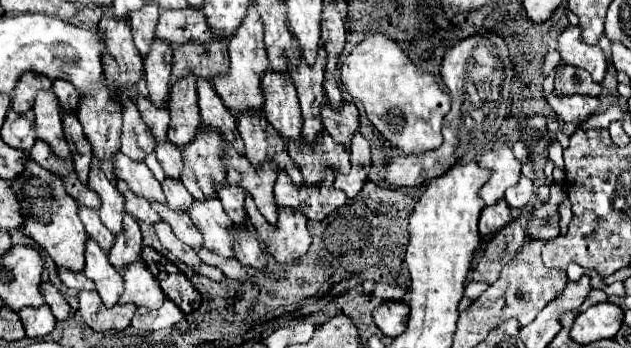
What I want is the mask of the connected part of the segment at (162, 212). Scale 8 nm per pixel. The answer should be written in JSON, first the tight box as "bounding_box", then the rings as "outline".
{"bounding_box":[152,203,204,249],"outline":[[[152,203],[152,209],[162,217],[164,223],[168,223],[172,227],[174,235],[182,243],[186,243],[192,249],[200,249],[204,245],[202,243],[202,233],[194,227],[194,223],[190,221],[188,215],[178,213],[178,211],[172,211],[168,205],[160,205],[160,203]]]}

